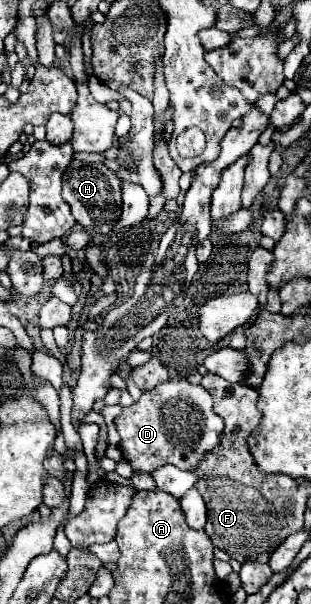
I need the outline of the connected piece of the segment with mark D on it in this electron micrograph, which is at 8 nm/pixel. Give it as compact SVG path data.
M169 380L153 390L141 392L141 398L115 418L117 432L121 436L119 450L133 472L147 472L173 464L183 470L195 470L205 452L219 444L223 432L223 420L213 412L211 394L203 386L183 384Z

